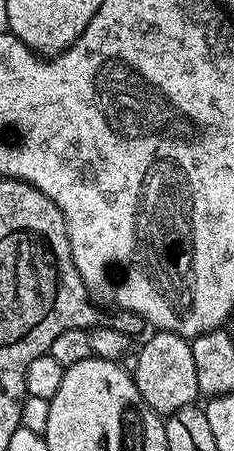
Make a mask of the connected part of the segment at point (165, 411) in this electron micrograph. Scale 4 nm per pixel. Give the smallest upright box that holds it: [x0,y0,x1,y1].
[131,330,199,416]

